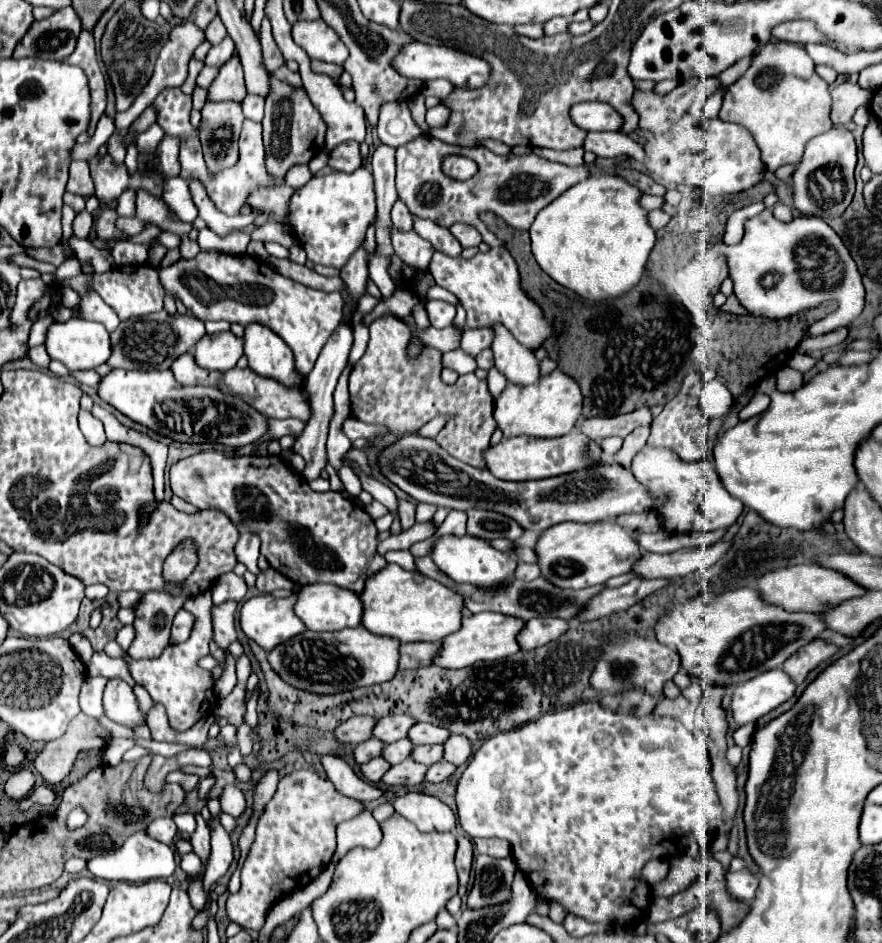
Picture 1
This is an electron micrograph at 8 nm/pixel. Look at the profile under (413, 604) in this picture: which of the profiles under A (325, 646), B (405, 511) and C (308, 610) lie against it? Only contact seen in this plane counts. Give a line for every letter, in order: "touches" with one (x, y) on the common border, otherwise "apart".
A: touches (380, 634)
B: apart
C: touches (363, 608)

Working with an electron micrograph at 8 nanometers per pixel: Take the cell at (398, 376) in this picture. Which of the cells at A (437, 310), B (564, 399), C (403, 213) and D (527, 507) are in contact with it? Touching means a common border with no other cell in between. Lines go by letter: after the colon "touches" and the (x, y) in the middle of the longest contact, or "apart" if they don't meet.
A: apart
B: touches (493, 412)
C: apart
D: touches (456, 457)

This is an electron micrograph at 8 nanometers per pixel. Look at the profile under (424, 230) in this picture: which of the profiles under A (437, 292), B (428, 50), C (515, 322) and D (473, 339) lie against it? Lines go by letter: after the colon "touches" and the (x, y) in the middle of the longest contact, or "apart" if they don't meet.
A: apart
B: apart
C: touches (447, 253)
D: apart

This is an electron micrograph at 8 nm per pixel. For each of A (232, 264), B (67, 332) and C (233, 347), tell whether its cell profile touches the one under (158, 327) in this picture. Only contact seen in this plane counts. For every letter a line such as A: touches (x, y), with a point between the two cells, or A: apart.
A: touches (196, 317)
B: touches (111, 347)
C: touches (198, 341)

